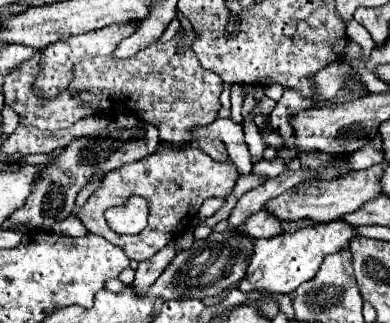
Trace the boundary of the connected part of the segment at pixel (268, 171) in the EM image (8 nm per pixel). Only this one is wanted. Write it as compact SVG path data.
M277 153L277 157L273 161L259 161L253 167L253 173L261 175L261 177L277 177L281 171L285 171L285 161L283 161L283 157L279 153Z

